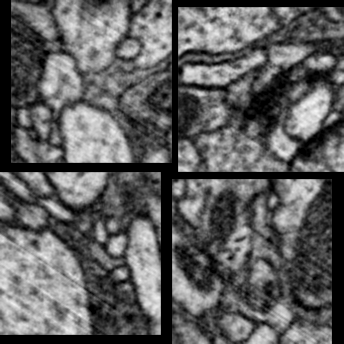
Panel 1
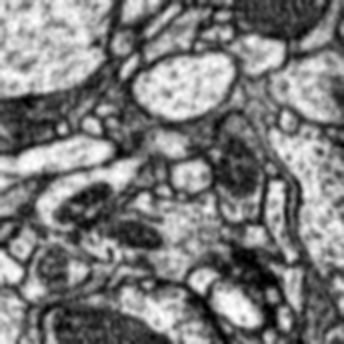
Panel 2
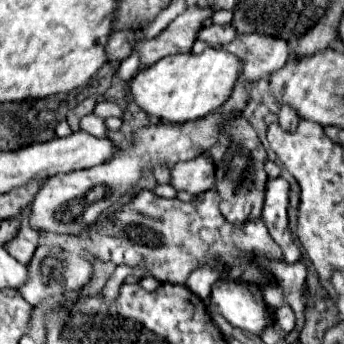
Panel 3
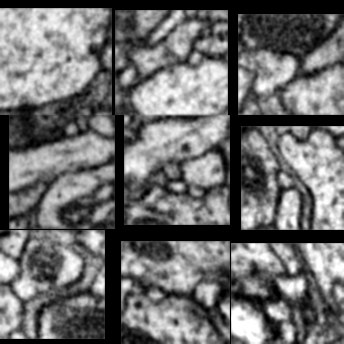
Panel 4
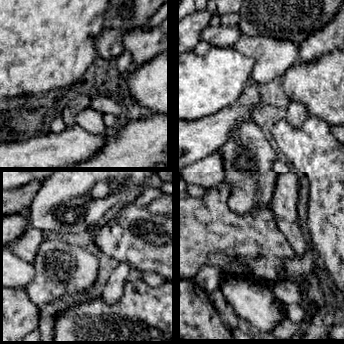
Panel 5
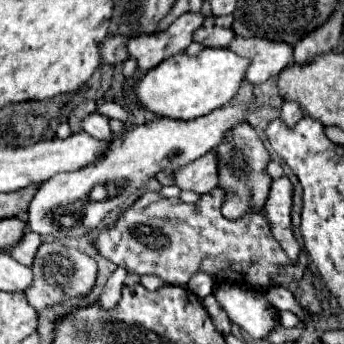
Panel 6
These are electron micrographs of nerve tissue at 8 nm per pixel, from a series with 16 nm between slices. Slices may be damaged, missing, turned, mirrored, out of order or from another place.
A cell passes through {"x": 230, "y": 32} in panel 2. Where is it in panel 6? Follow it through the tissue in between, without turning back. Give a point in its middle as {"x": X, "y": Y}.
{"x": 214, "y": 37}

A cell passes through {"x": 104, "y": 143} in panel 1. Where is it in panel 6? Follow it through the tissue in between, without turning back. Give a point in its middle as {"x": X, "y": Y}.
{"x": 185, "y": 87}

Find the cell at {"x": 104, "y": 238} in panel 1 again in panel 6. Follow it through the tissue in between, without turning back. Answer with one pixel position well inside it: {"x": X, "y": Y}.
{"x": 113, "y": 110}

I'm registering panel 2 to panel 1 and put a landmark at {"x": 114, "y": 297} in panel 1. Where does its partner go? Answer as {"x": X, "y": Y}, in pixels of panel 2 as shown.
{"x": 39, "y": 121}

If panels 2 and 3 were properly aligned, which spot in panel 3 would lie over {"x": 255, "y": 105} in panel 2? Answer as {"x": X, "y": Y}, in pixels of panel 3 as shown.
{"x": 255, "y": 105}

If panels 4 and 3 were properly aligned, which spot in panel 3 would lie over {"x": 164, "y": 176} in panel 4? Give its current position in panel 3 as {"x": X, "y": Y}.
{"x": 155, "y": 181}

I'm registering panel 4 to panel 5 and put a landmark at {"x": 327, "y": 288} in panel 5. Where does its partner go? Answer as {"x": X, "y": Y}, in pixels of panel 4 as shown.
{"x": 321, "y": 308}

